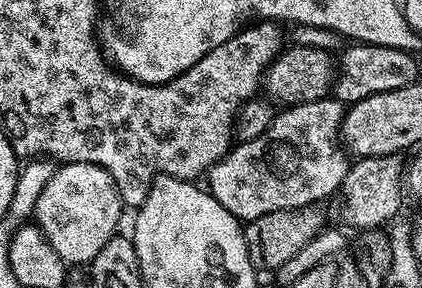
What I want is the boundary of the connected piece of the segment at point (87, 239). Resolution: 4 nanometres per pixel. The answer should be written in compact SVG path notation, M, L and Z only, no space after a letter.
M67 162L54 169L53 175L35 201L31 218L43 232L47 244L51 244L55 252L59 252L66 264L88 264L97 255L99 248L103 248L103 244L107 244L107 240L111 240L118 233L117 221L121 218L121 210L123 211L121 197L107 171L95 164Z

